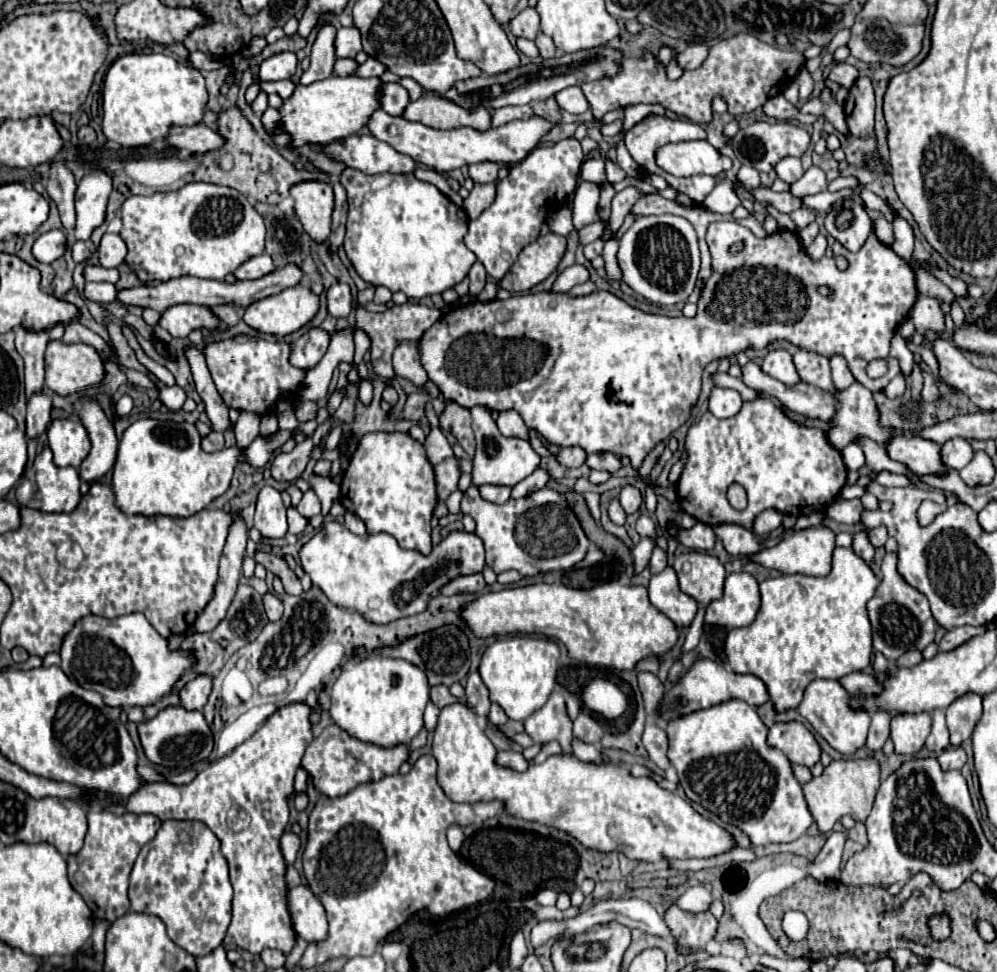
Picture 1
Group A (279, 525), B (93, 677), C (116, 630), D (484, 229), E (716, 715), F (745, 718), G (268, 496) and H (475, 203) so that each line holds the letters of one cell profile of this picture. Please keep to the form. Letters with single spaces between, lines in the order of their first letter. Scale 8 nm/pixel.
A G
B C
D
E F
H

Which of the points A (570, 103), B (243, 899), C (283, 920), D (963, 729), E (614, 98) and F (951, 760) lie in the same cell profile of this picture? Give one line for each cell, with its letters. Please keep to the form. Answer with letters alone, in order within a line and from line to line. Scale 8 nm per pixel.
A
B C
D
E
F

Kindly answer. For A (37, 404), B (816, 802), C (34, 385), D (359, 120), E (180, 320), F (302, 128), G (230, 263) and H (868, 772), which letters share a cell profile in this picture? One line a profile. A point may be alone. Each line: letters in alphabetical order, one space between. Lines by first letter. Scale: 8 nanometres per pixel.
A
B H
C
D F
E
G

